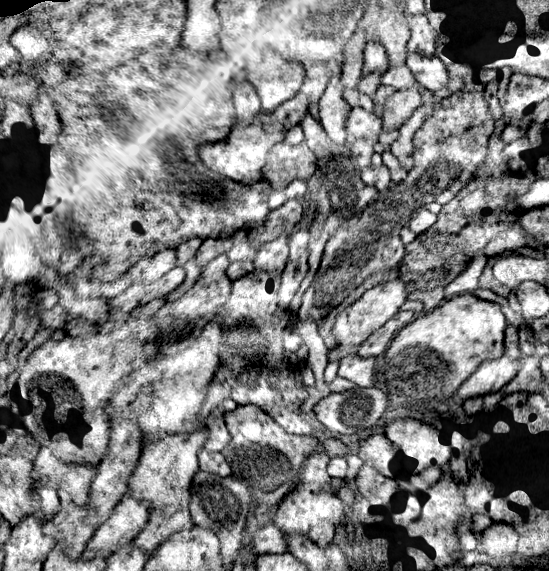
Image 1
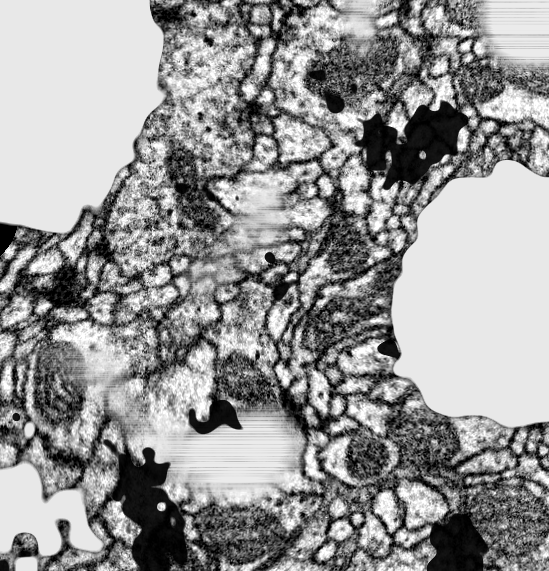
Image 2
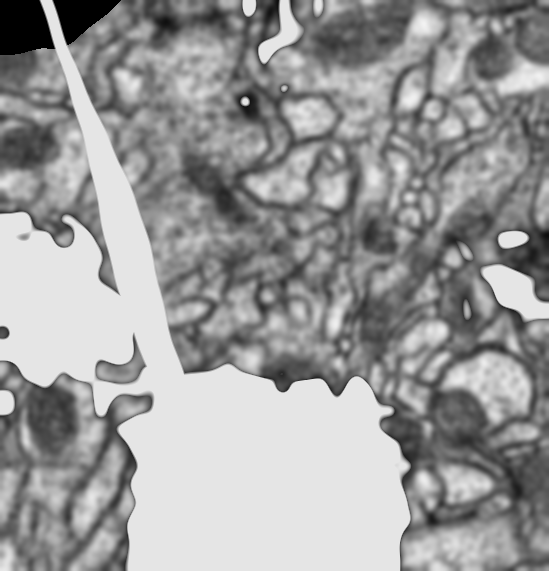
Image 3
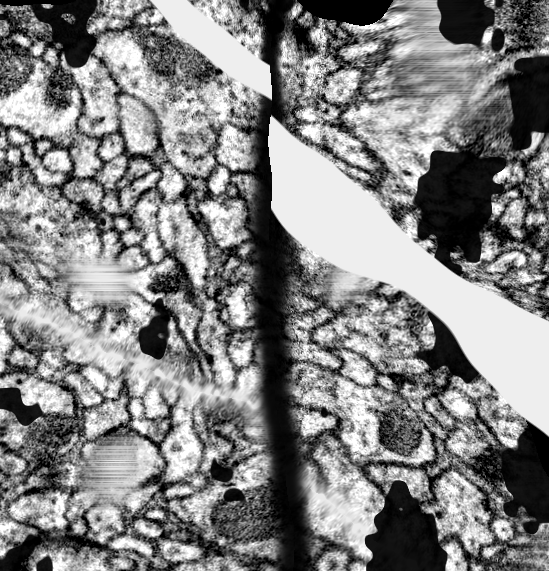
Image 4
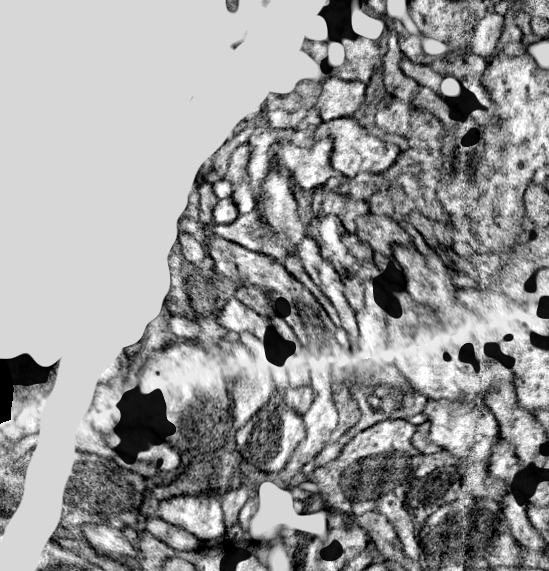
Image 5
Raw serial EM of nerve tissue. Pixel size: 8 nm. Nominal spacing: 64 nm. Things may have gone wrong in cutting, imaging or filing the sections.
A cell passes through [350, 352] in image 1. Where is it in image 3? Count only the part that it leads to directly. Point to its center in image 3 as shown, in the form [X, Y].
[412, 366]

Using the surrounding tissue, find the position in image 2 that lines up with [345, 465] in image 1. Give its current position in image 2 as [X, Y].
[348, 525]

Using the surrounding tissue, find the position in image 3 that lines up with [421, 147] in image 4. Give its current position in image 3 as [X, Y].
[63, 164]

